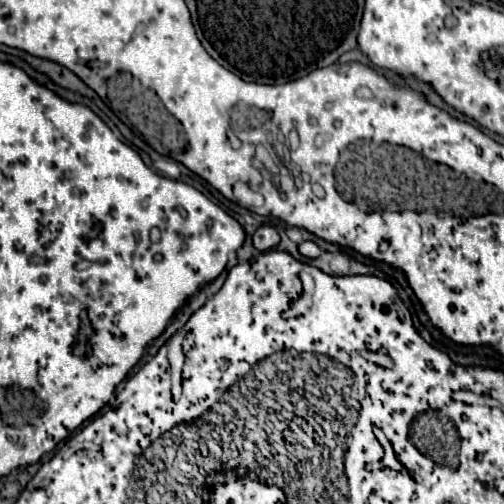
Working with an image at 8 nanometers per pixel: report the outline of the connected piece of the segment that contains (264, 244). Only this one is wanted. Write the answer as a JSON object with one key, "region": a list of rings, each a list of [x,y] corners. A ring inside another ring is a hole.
{"region":[[[264,224],[257,228],[257,232],[253,234],[253,246],[259,250],[259,252],[265,252],[265,250],[271,250],[273,246],[279,244],[279,234],[277,230],[271,225]]]}

